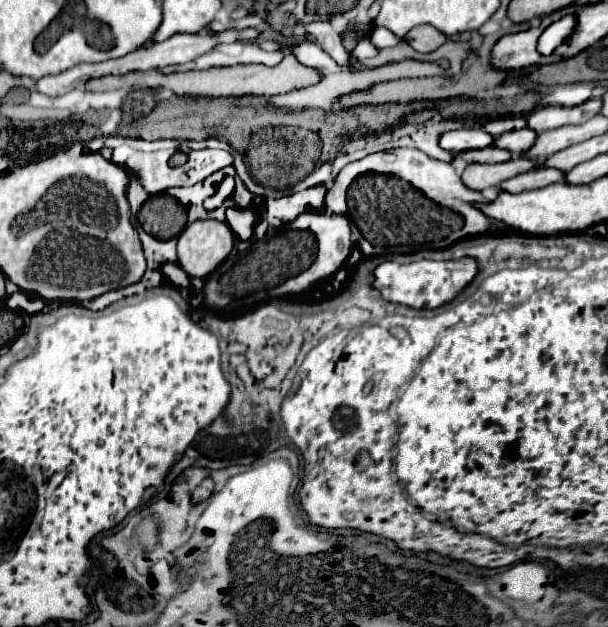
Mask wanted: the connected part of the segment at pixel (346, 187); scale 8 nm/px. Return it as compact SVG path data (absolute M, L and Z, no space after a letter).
M398 148L392 152L376 152L344 166L334 180L334 186L326 194L326 208L332 210L334 214L342 214L346 210L346 216L358 226L358 230L366 238L358 242L361 253L366 257L372 257L387 252L412 254L420 250L448 248L464 236L486 232L490 228L490 220L482 212L478 212L472 204L494 200L494 196L496 188L486 188L486 190L466 188L448 162L428 158L424 152L416 148L406 148L406 150Z

